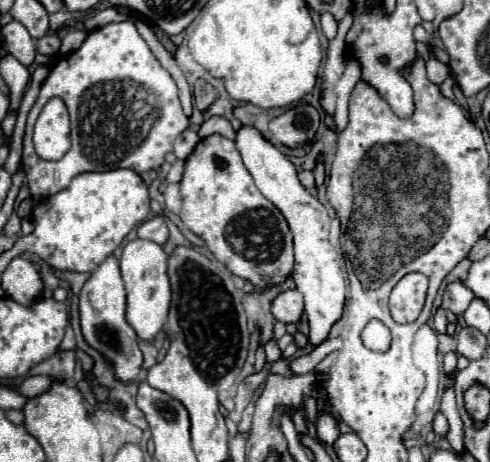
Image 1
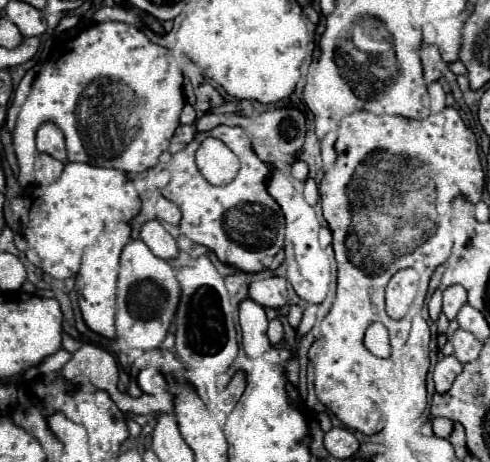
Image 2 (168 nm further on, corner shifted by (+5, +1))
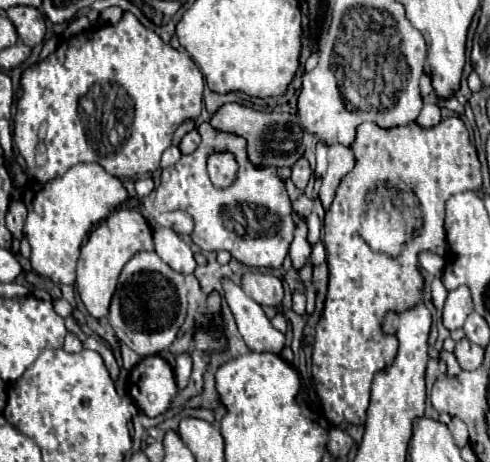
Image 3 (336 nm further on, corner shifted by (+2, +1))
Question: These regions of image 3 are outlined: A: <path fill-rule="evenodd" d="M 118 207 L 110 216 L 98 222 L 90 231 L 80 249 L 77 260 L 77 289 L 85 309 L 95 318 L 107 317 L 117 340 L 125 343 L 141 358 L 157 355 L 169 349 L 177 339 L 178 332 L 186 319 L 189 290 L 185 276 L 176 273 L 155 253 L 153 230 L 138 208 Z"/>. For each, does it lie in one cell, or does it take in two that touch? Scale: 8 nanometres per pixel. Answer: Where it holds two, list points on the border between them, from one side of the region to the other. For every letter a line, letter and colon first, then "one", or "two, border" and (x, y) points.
A: two, border (154, 250), (138, 252), (121, 269), (109, 302), (107, 316)

